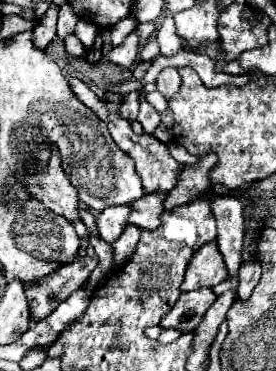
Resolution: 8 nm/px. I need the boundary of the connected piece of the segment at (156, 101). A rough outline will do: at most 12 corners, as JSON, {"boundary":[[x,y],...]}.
{"boundary":[[158,91],[147,93],[146,100],[158,113],[168,107],[168,101]]}

